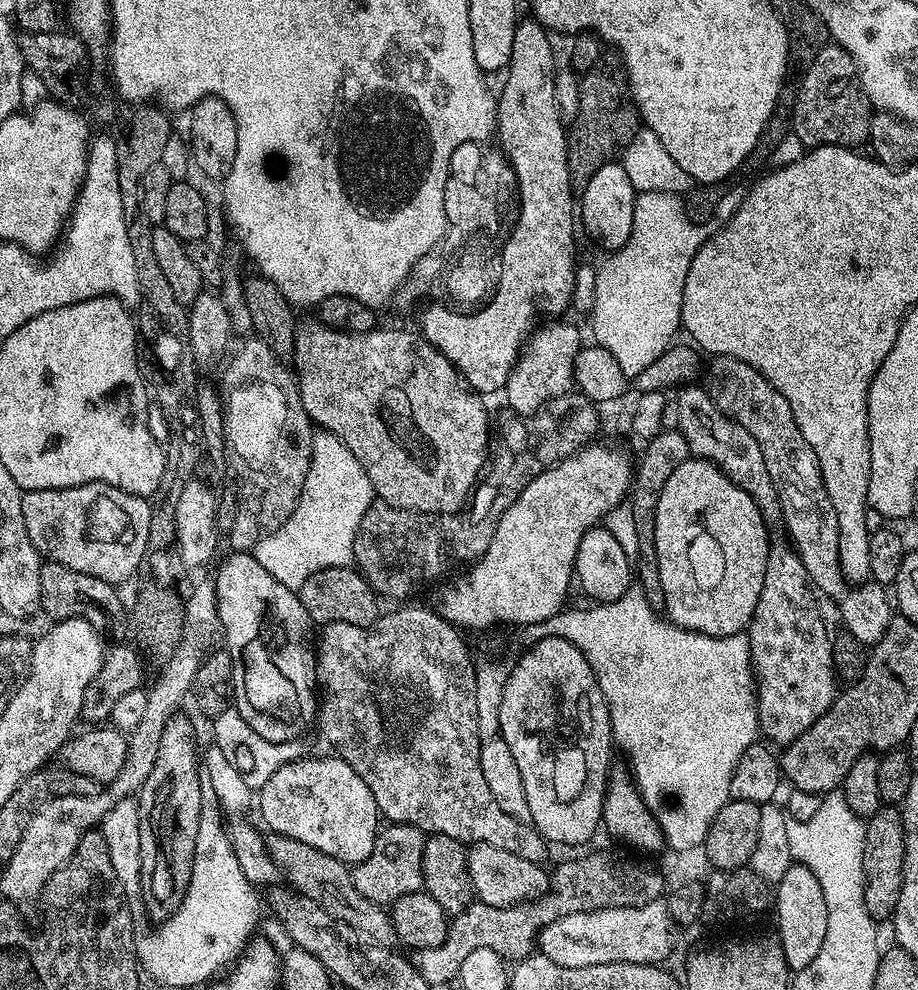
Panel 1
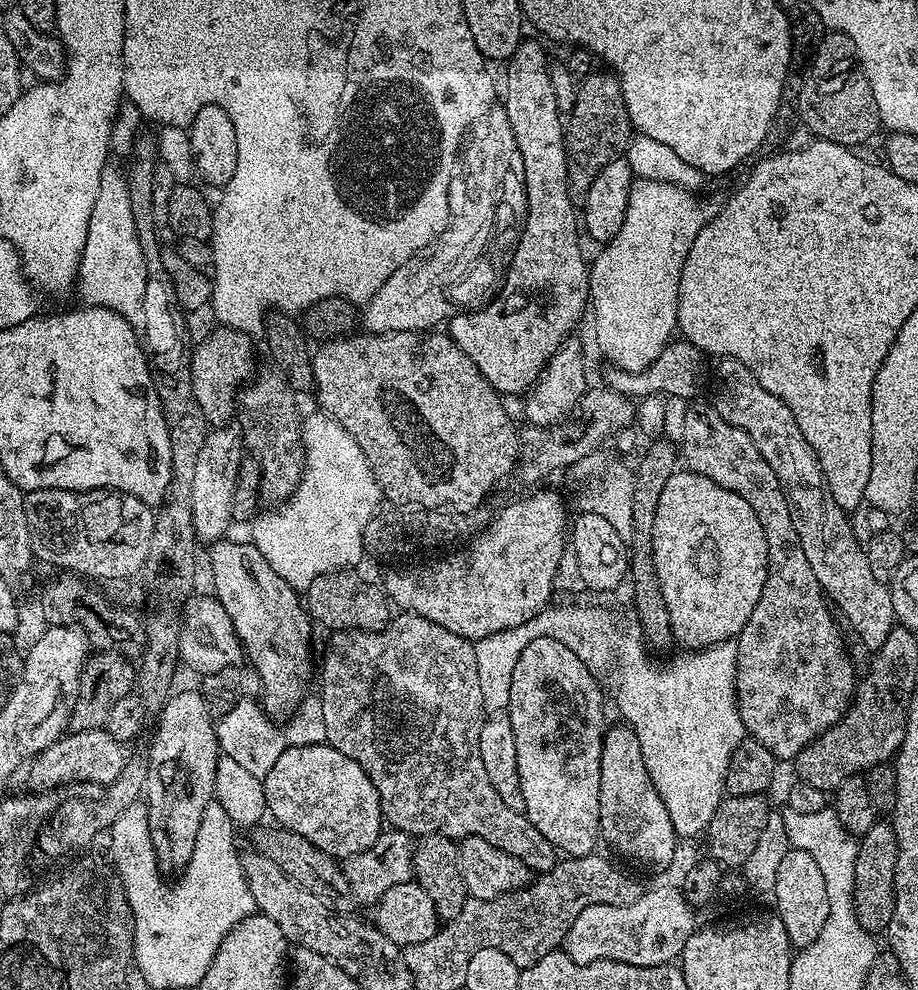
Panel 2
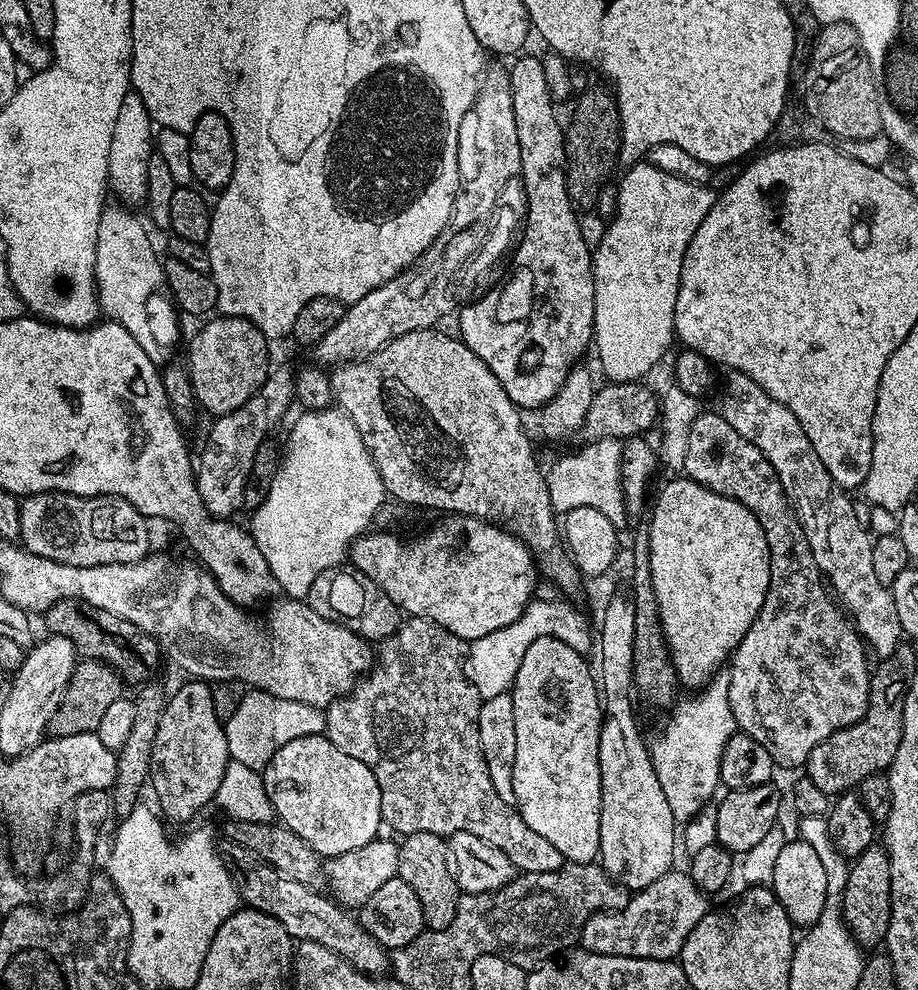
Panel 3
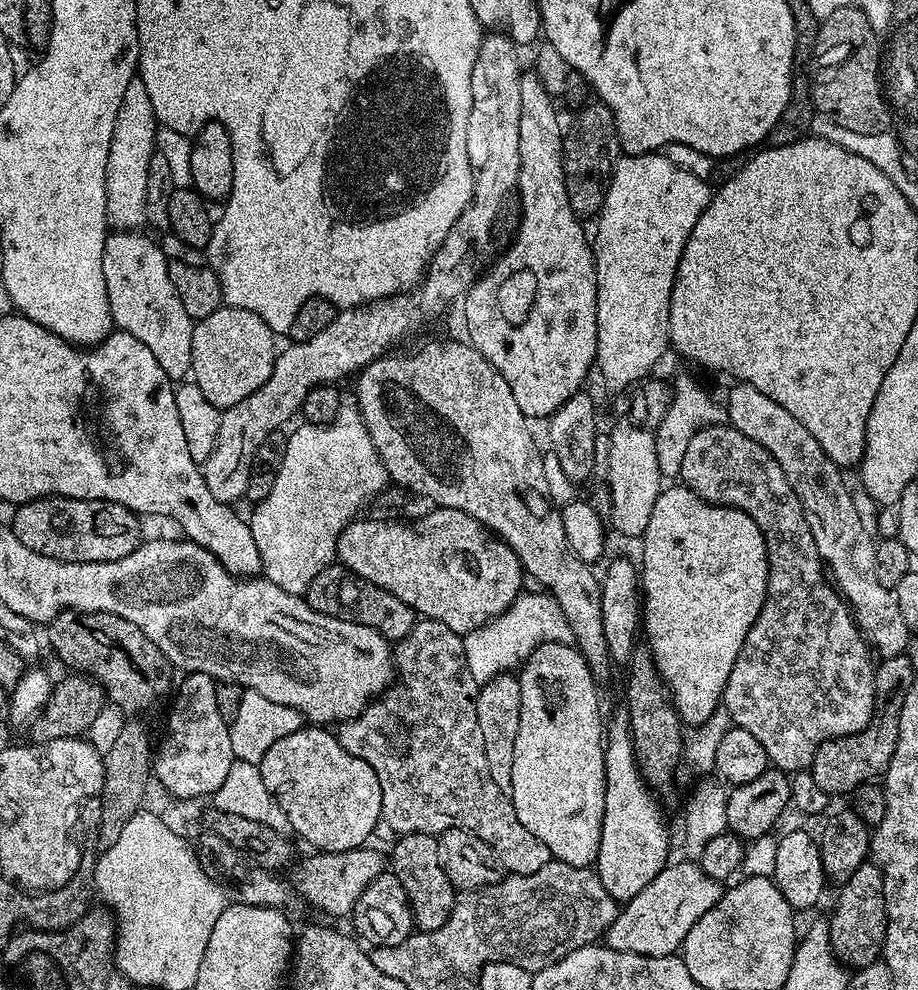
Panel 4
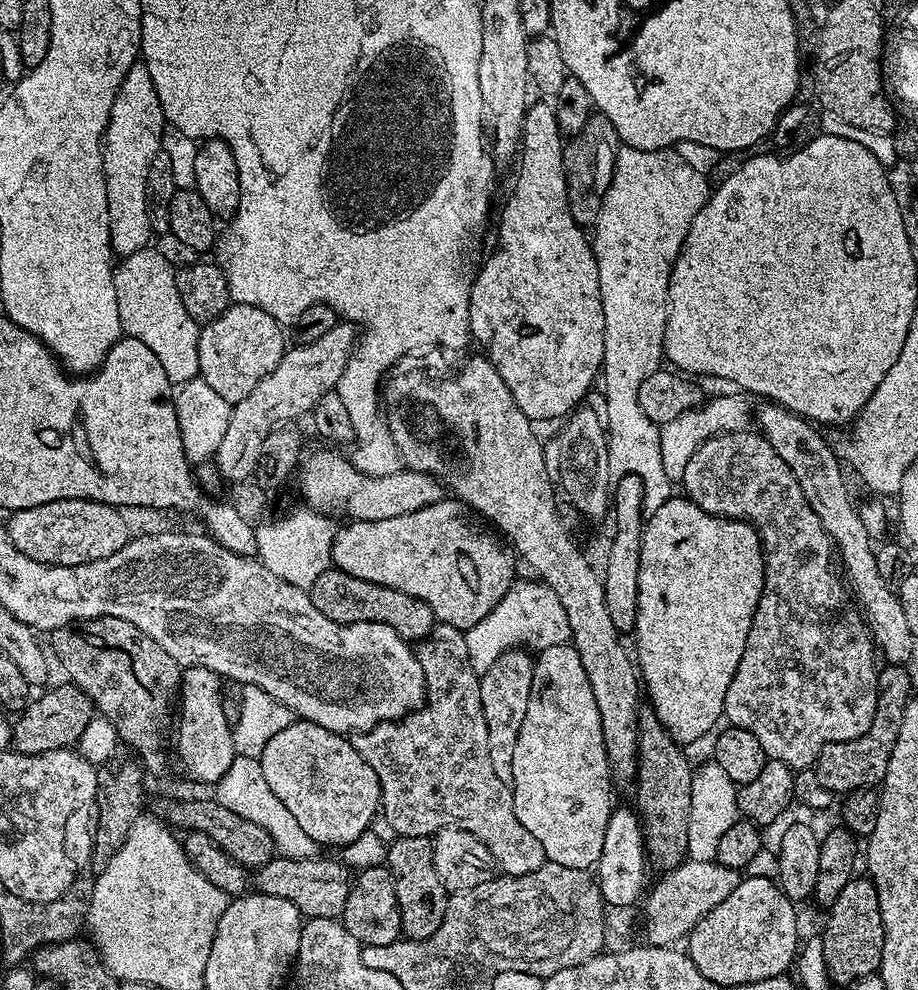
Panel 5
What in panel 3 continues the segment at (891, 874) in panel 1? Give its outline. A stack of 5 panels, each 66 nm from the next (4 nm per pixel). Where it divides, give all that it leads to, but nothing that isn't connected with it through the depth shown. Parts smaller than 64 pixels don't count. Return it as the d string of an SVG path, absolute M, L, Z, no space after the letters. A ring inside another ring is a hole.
M873 842L860 856L851 861L848 881L844 884L843 927L852 931L852 936L864 950L876 950L888 938L892 899L890 898L890 858L887 850ZM872 948L872 949L868 949Z

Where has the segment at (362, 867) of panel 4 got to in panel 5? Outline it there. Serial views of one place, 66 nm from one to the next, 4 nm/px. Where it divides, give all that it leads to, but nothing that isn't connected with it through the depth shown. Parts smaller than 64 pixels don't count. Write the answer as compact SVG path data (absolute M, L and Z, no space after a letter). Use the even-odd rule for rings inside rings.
M277 854L270 862L255 869L255 891L286 898L286 902L294 902L294 906L298 906L300 915L304 918L317 916L334 920L343 917L346 898L352 889L349 869L339 859L336 859L337 861L320 859L295 860Z

